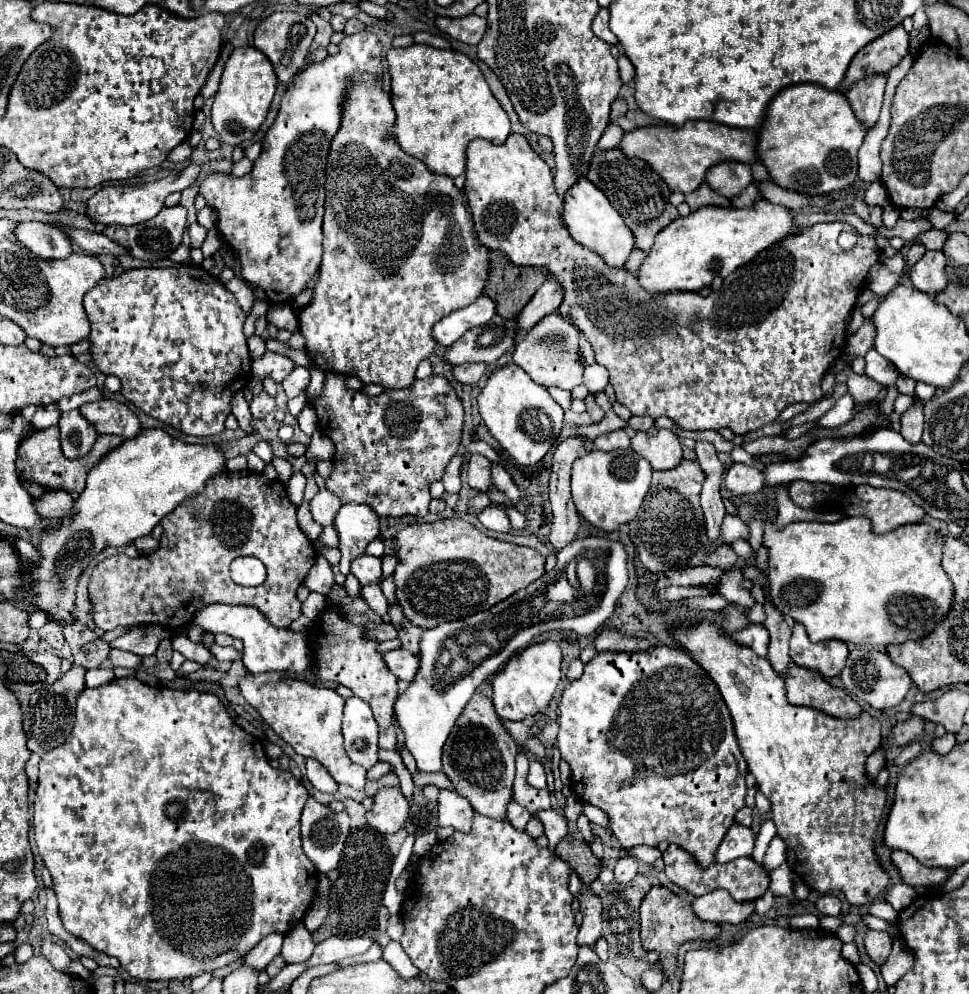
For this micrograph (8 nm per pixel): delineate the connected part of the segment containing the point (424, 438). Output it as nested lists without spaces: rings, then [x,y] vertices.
[[[327,374],[325,376],[325,388],[319,396],[313,398],[311,406],[315,408],[317,412],[317,418],[319,418],[319,428],[325,436],[329,436],[333,442],[335,442],[335,458],[333,458],[333,472],[331,476],[327,478],[327,490],[333,492],[343,504],[347,502],[361,502],[361,504],[369,504],[379,516],[417,516],[417,518],[423,518],[427,512],[429,512],[429,502],[431,502],[431,494],[429,494],[429,488],[435,480],[441,480],[443,472],[445,472],[445,466],[449,464],[449,460],[457,454],[459,450],[459,442],[461,442],[461,434],[463,434],[463,404],[461,400],[457,398],[453,386],[443,378],[443,376],[429,376],[425,380],[415,380],[413,386],[409,390],[387,390],[383,392],[381,396],[367,396],[365,392],[361,390],[353,390],[353,388],[347,388],[345,386],[345,376],[341,374]]]

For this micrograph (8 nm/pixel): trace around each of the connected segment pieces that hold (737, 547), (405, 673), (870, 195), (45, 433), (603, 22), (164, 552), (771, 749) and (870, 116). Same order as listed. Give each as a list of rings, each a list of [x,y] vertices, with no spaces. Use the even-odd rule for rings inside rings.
[[[735,540],[731,546],[733,546],[733,550],[737,552],[739,558],[749,558],[749,564],[755,566],[755,554],[751,552],[751,546],[749,546],[747,540]]]
[[[397,648],[397,650],[385,652],[385,654],[383,654],[383,660],[385,660],[387,668],[389,668],[399,680],[413,682],[415,672],[417,672],[417,668],[419,668],[419,658],[413,656],[409,650]]]
[[[881,182],[877,184],[871,184],[865,192],[863,192],[863,200],[867,206],[887,206],[889,204],[889,196],[887,196],[887,190],[883,188]]]
[[[51,426],[47,430],[37,430],[31,436],[27,436],[17,450],[17,474],[19,478],[27,480],[27,482],[37,482],[43,488],[51,488],[51,490],[65,490],[65,492],[75,492],[79,494],[85,488],[85,478],[89,474],[89,470],[111,450],[115,450],[125,438],[117,438],[117,436],[99,436],[93,450],[79,460],[69,460],[63,456],[61,452],[61,444],[59,444],[59,430],[57,426]]]
[[[601,8],[593,20],[593,32],[607,44],[617,44],[617,36],[609,30],[609,10]]]
[[[229,472],[215,474],[205,484],[205,490],[191,498],[193,502],[181,502],[173,514],[167,514],[161,520],[163,536],[159,540],[157,552],[139,554],[137,558],[129,558],[125,554],[115,554],[111,558],[101,560],[89,580],[89,600],[93,622],[101,630],[115,628],[135,628],[143,624],[161,624],[169,630],[185,628],[191,624],[193,614],[209,604],[249,604],[259,608],[273,626],[287,628],[293,620],[301,616],[301,602],[297,600],[297,588],[303,584],[309,568],[313,566],[317,552],[311,540],[297,524],[297,508],[289,502],[285,486],[279,480],[267,480],[259,472]],[[191,510],[199,510],[199,518],[191,516]],[[239,556],[255,556],[267,568],[267,580],[261,586],[245,588],[231,580],[229,564]]]
[[[703,618],[695,624],[677,624],[673,630],[675,642],[713,678],[719,688],[735,726],[735,736],[739,748],[747,760],[749,772],[757,780],[757,788],[771,800],[771,812],[763,814],[763,820],[771,818],[777,826],[777,834],[787,844],[787,864],[789,868],[805,880],[805,884],[821,894],[831,890],[841,890],[849,904],[859,906],[873,902],[883,896],[889,888],[889,876],[875,858],[873,834],[881,820],[887,794],[875,788],[875,784],[865,776],[865,760],[881,742],[881,724],[867,712],[853,720],[829,718],[813,708],[793,706],[785,698],[785,682],[773,670],[767,658],[753,654],[745,646],[737,646],[725,630]]]
[[[871,74],[859,80],[851,86],[851,90],[845,94],[849,104],[853,106],[853,112],[861,126],[865,130],[871,130],[877,126],[881,104],[883,104],[883,90],[885,90],[887,76],[883,74]]]

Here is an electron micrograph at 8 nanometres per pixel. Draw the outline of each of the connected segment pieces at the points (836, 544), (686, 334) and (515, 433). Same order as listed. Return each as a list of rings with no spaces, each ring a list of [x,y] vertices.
[[[769,506],[769,510],[765,510],[763,514],[763,546],[767,548],[767,596],[771,598],[771,604],[781,612],[791,616],[795,622],[803,624],[809,640],[811,642],[821,642],[821,640],[843,640],[847,644],[869,644],[869,646],[889,646],[889,644],[901,644],[905,640],[919,640],[923,638],[927,632],[933,630],[935,624],[939,624],[945,614],[951,608],[951,600],[953,600],[953,586],[949,576],[945,574],[945,570],[941,568],[941,554],[943,554],[943,536],[929,524],[907,524],[901,526],[893,532],[887,534],[873,534],[871,532],[871,524],[867,518],[859,516],[859,518],[843,518],[839,522],[791,522],[783,528],[775,526],[777,520],[777,510],[773,506]]]
[[[511,134],[505,140],[505,144],[491,144],[489,140],[483,140],[483,138],[471,140],[467,146],[467,170],[465,170],[463,192],[467,196],[467,204],[473,214],[477,238],[485,248],[505,252],[507,258],[517,266],[541,266],[547,270],[547,274],[551,278],[555,278],[559,282],[559,286],[565,292],[565,298],[559,306],[559,314],[567,314],[573,320],[573,324],[591,342],[597,364],[601,364],[609,370],[609,382],[615,386],[617,402],[627,406],[631,410],[631,414],[635,414],[635,416],[651,416],[651,418],[667,416],[673,422],[677,422],[681,428],[691,430],[691,432],[729,428],[735,434],[745,436],[749,432],[763,428],[765,424],[773,424],[777,420],[777,416],[793,402],[817,402],[823,396],[823,390],[821,390],[823,374],[827,372],[829,364],[833,364],[845,350],[845,338],[847,338],[845,316],[853,310],[859,292],[865,288],[865,276],[867,276],[869,268],[879,260],[879,248],[877,248],[873,236],[859,234],[857,244],[851,250],[843,250],[837,244],[839,234],[845,230],[855,232],[855,228],[847,222],[825,222],[825,224],[815,224],[811,228],[803,228],[795,236],[767,248],[757,258],[753,258],[749,264],[745,264],[745,266],[737,268],[733,274],[729,274],[727,280],[723,280],[723,286],[719,292],[713,292],[709,296],[701,296],[697,292],[679,292],[679,290],[677,292],[673,290],[673,294],[649,294],[647,290],[641,290],[641,286],[637,286],[637,276],[631,274],[625,266],[619,266],[619,268],[605,266],[605,262],[601,262],[601,258],[597,258],[597,254],[593,254],[593,250],[585,250],[585,246],[573,242],[573,238],[565,230],[565,224],[559,218],[561,198],[555,192],[551,170],[539,158],[539,154],[533,152],[533,148],[529,146],[529,142],[523,134]]]
[[[517,364],[497,368],[489,376],[485,388],[479,392],[477,402],[479,414],[489,432],[519,466],[531,466],[539,462],[559,438],[559,430],[563,426],[563,408],[551,398],[545,386],[535,384]]]

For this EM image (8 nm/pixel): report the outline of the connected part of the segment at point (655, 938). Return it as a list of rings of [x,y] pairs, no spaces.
[[[655,886],[641,902],[641,942],[645,950],[657,950],[661,954],[661,962],[669,976],[673,976],[677,966],[677,950],[685,942],[711,942],[719,936],[721,928],[715,922],[703,922],[691,912],[691,904],[679,896],[675,896],[669,888]]]

